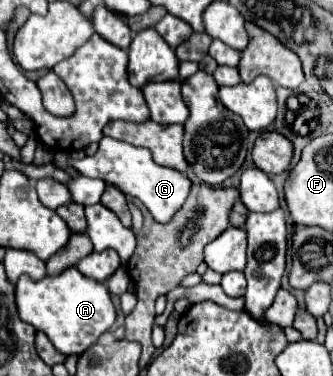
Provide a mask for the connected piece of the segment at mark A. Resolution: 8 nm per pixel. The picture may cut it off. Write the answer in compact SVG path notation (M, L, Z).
M70 267L56 277L48 275L40 281L22 275L16 283L16 305L20 319L34 325L38 331L44 331L52 345L64 355L82 355L104 331L112 327L116 319L106 285L82 275L76 267Z

